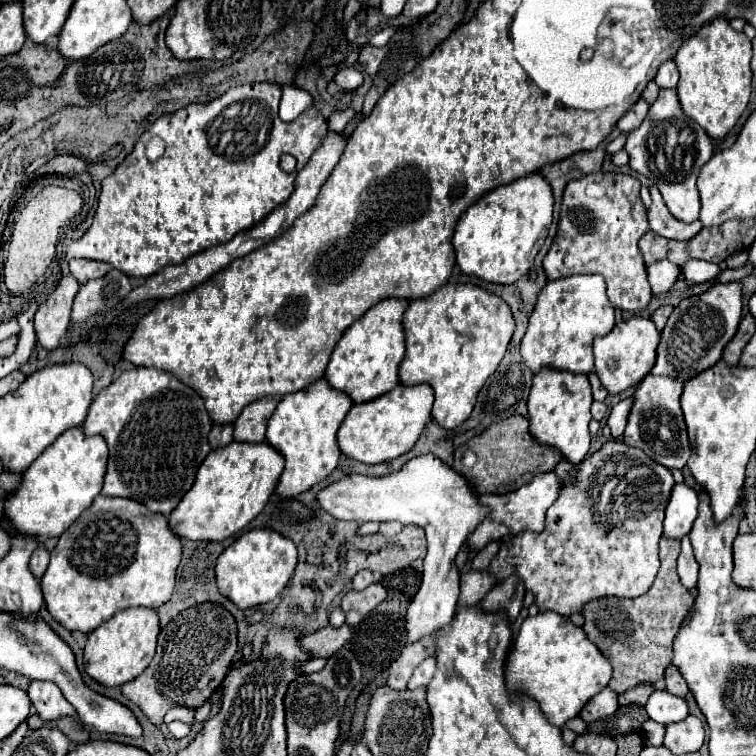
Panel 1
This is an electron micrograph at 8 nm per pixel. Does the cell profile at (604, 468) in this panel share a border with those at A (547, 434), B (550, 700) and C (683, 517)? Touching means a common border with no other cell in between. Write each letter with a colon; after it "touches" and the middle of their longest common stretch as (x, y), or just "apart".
A: touches (575, 464)
B: touches (555, 611)
C: touches (665, 508)

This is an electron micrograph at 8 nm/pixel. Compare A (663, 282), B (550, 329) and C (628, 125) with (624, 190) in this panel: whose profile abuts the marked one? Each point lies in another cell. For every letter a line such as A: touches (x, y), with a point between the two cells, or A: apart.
A: touches (648, 280)
B: touches (590, 274)
C: apart

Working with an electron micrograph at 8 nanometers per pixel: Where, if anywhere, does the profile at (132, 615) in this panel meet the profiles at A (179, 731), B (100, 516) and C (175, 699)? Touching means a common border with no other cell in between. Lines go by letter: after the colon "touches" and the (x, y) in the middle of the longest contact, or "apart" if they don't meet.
A: apart
B: touches (121, 610)
C: touches (150, 661)

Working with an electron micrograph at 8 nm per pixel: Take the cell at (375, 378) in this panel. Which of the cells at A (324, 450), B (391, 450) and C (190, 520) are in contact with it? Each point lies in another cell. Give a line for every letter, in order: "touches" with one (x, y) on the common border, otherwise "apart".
A: touches (339, 389)
B: touches (377, 396)
C: apart

